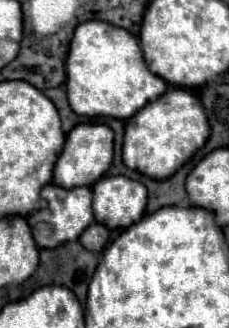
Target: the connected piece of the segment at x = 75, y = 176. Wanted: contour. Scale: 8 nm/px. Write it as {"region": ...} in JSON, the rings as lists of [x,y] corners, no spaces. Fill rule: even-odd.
{"region":[[[76,124],[64,142],[62,152],[58,154],[56,166],[54,166],[54,184],[60,184],[62,188],[74,188],[80,184],[92,186],[112,164],[112,130],[106,124]]]}

